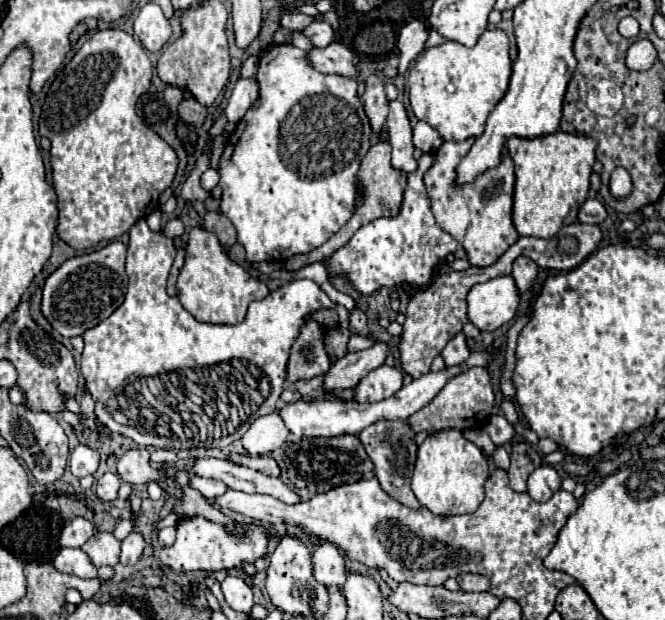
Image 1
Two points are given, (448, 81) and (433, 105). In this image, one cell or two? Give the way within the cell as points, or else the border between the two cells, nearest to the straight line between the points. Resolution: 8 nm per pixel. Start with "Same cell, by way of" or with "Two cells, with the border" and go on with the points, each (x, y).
Same cell, by way of (434, 95)

